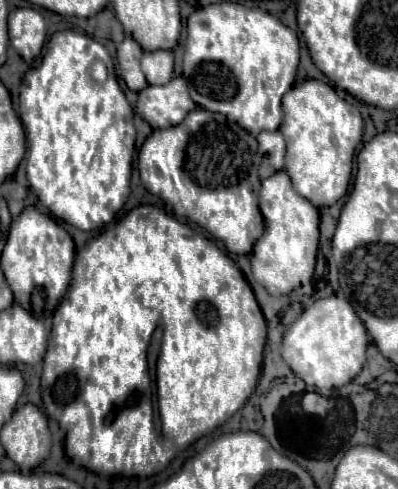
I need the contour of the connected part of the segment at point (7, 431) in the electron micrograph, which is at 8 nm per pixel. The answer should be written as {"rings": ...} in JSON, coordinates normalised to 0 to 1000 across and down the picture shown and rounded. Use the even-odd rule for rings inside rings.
{"rings":[[[83,824],[48,832],[3,877],[3,910],[58,967],[88,959],[128,922],[118,853]]]}

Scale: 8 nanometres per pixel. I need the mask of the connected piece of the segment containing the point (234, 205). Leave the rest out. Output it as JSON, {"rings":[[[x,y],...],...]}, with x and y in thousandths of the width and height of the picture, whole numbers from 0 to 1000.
{"rings":[[[505,219],[445,260],[389,264],[349,309],[349,354],[369,391],[405,403],[447,450],[505,460],[590,521],[626,521],[666,468],[651,431],[651,337],[646,284],[575,256],[565,235]]]}

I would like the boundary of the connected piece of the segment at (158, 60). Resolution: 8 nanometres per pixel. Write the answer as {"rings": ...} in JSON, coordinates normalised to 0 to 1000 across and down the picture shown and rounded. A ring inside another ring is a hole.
{"rings":[[[430,104],[359,108],[354,141],[374,174],[410,174],[435,157],[435,108]]]}

